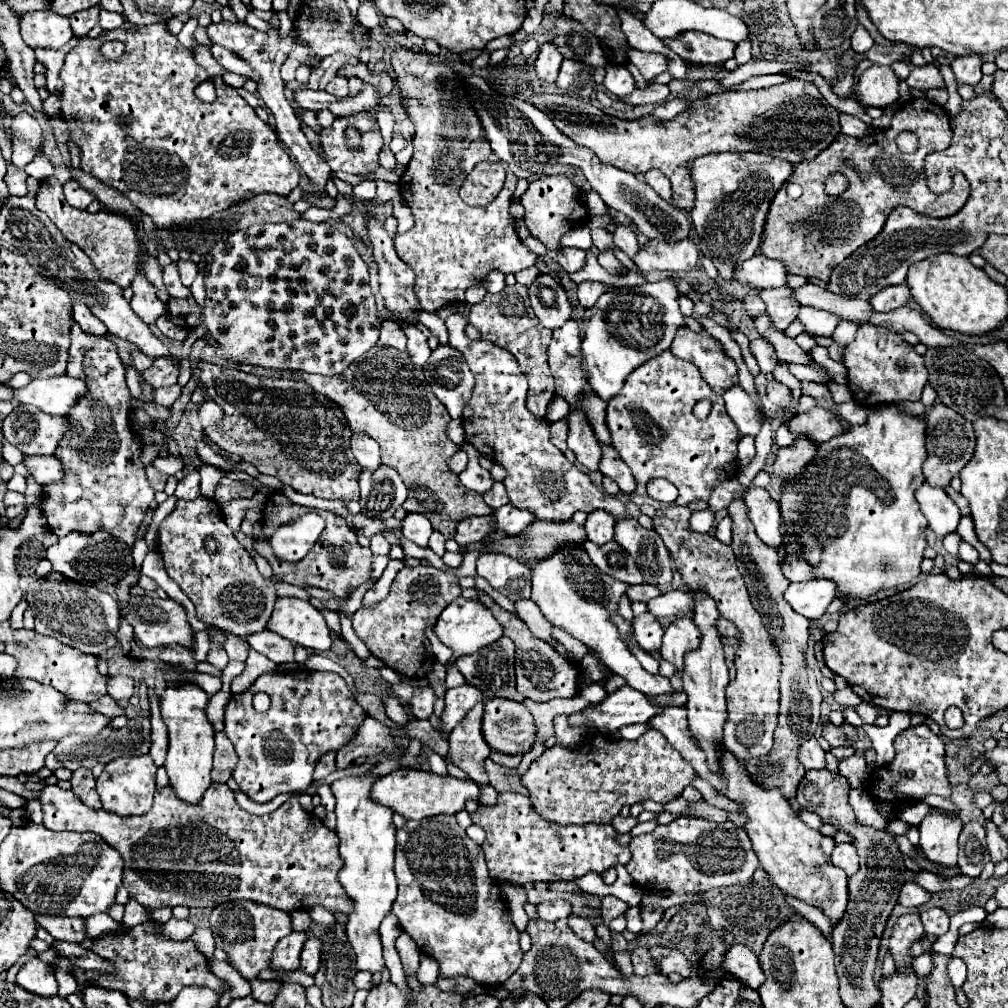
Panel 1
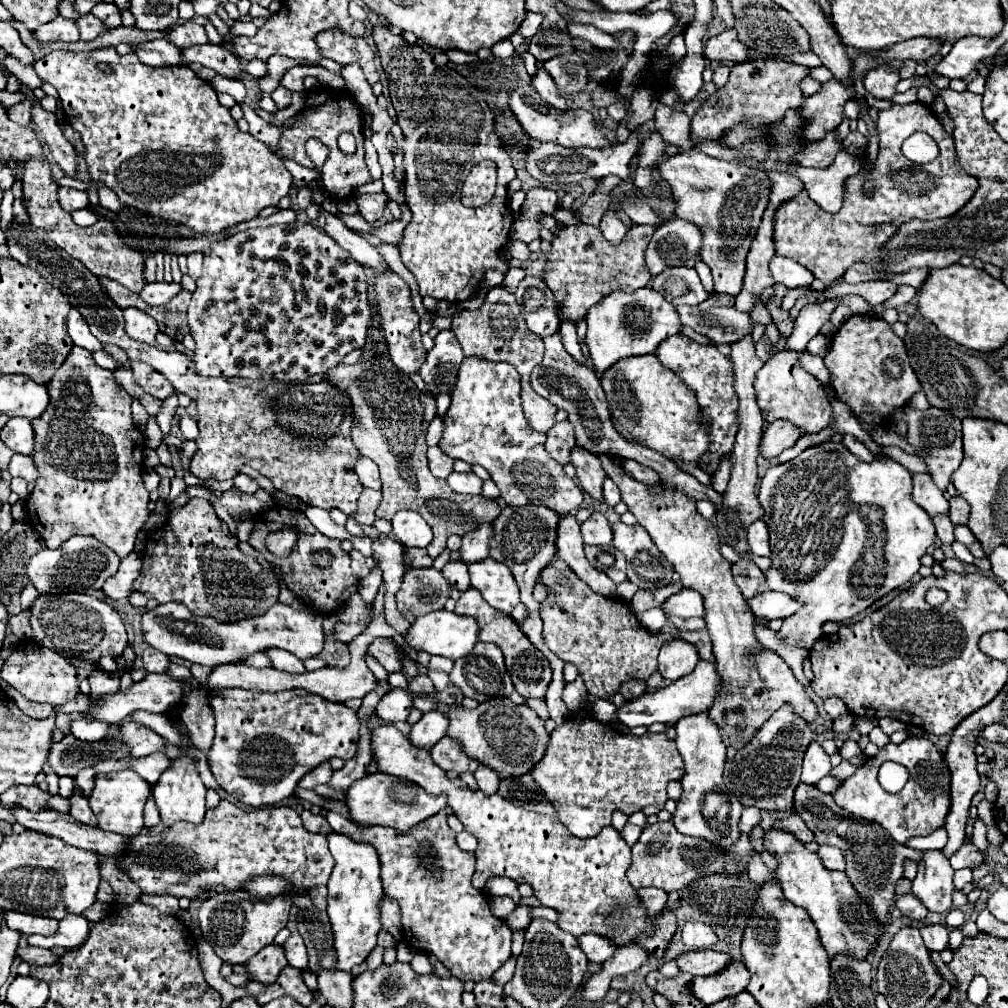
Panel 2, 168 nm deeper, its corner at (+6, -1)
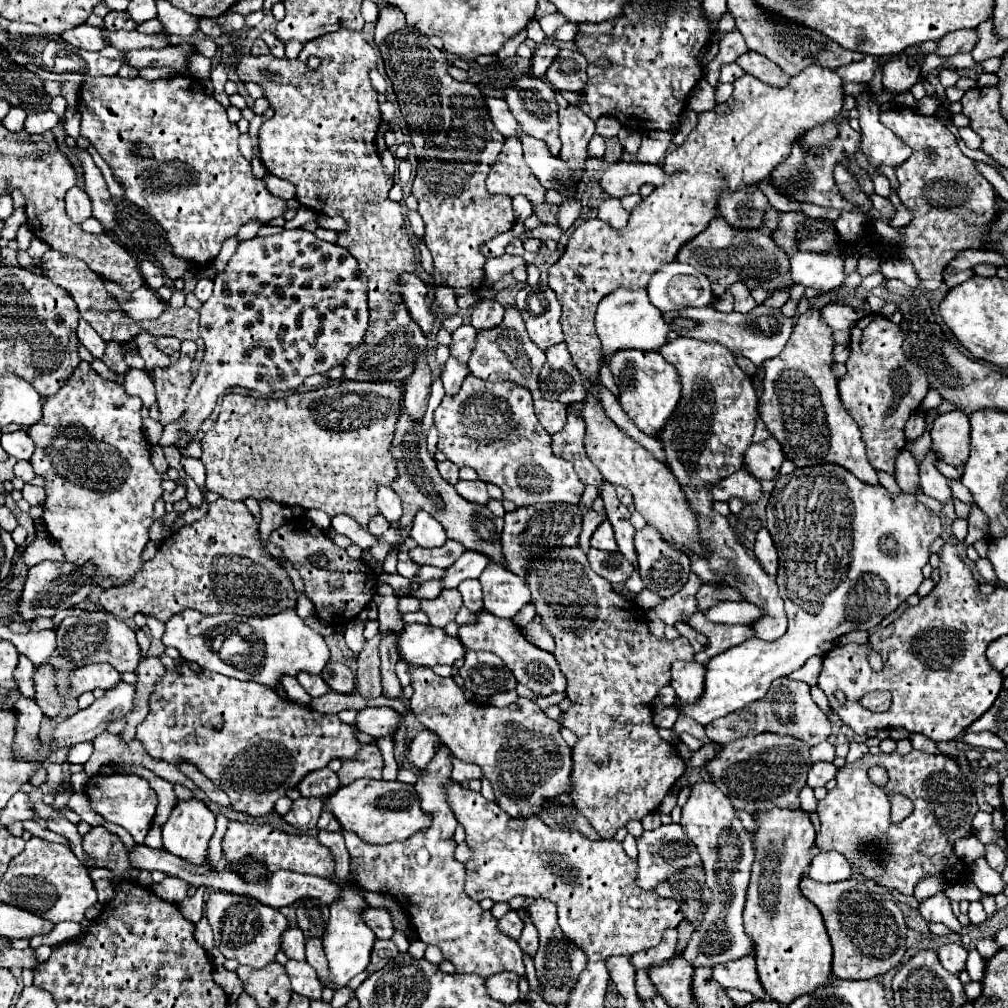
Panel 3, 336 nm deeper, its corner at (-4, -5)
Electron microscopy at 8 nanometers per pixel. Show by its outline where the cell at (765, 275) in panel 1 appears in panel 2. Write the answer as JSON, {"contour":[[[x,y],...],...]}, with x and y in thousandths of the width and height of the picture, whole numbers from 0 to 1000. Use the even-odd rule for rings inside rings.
{"contour":[[[769,253],[765,257],[765,261],[763,261],[763,267],[767,271],[769,281],[777,281],[783,287],[787,287],[787,285],[803,285],[805,279],[809,277],[807,271],[801,265],[793,263],[791,259],[787,259],[783,255]]]}

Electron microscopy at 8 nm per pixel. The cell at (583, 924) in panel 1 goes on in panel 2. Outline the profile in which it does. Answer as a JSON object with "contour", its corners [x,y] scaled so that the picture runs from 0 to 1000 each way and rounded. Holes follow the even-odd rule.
{"contour":[[[586,926],[576,930],[574,938],[582,945],[582,951],[588,955],[600,955],[610,945],[610,939],[606,938],[604,932],[594,930],[594,928],[586,928]]]}

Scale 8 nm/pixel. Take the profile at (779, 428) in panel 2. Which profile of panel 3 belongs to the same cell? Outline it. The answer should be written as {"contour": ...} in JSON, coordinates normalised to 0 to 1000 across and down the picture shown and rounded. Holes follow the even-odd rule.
{"contour":[[[763,434],[757,439],[747,439],[741,445],[739,453],[737,453],[739,463],[751,475],[767,475],[767,473],[771,473],[773,463],[775,463],[777,457],[779,457],[777,443],[773,441],[773,438],[769,438],[769,434]]]}

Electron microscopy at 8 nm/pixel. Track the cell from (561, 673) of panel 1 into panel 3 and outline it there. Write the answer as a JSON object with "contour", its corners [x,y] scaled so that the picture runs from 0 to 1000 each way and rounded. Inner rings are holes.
{"contour":[[[477,604],[475,608],[471,608],[471,618],[463,618],[455,622],[455,632],[459,636],[459,640],[467,646],[487,646],[491,650],[495,650],[503,662],[507,664],[507,668],[511,670],[511,674],[525,682],[531,689],[549,689],[549,688],[557,688],[563,682],[563,674],[559,672],[551,652],[535,642],[531,642],[529,638],[525,638],[519,630],[519,626],[507,616],[507,614],[497,614],[491,612],[489,608],[483,608],[483,604]]]}

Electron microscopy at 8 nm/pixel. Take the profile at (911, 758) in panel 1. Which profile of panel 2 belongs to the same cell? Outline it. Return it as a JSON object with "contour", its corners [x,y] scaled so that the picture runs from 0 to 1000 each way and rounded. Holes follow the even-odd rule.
{"contour":[[[902,731],[894,739],[882,737],[872,743],[866,755],[858,755],[854,761],[850,761],[850,765],[834,775],[824,789],[834,803],[852,809],[858,814],[872,816],[890,836],[898,838],[904,830],[922,828],[938,818],[943,799],[943,767],[936,749],[920,731]],[[878,755],[894,757],[902,765],[902,777],[898,777],[898,783],[892,787],[880,787],[870,775],[870,765]]]}

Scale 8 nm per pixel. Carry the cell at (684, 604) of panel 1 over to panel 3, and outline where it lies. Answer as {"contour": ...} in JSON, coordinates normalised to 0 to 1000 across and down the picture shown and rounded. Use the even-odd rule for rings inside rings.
{"contour":[[[711,596],[703,604],[697,606],[697,610],[707,618],[725,618],[725,620],[745,620],[745,616],[751,616],[755,612],[755,604],[745,600],[743,596]]]}

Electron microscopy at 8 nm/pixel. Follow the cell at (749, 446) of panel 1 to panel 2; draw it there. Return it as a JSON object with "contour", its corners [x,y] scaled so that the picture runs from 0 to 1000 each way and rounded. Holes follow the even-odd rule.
{"contour":[[[753,515],[749,517],[743,525],[741,525],[741,537],[743,537],[743,545],[749,551],[755,553],[763,553],[763,533],[761,533],[761,523],[759,519]]]}

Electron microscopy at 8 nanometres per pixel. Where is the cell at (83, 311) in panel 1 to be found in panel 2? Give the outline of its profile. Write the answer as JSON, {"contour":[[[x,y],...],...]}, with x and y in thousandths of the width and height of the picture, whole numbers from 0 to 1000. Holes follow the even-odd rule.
{"contour":[[[70,307],[68,316],[66,316],[66,326],[68,326],[68,332],[70,332],[74,342],[78,342],[86,348],[98,348],[100,346],[100,340],[88,330],[86,320],[82,318],[82,314],[76,307]]]}

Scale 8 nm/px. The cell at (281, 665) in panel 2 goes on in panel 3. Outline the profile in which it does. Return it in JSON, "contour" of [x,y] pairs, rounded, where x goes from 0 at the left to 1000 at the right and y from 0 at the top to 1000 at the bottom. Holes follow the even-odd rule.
{"contour":[[[297,668],[295,676],[297,676],[297,680],[299,680],[309,691],[316,691],[316,689],[322,689],[322,688],[326,686],[326,680],[322,680],[322,676],[318,674],[318,670]]]}

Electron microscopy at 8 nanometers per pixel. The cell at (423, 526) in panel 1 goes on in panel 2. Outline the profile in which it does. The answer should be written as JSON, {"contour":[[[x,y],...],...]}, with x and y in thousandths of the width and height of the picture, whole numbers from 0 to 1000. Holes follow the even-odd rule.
{"contour":[[[396,507],[388,519],[392,535],[400,543],[424,543],[430,535],[428,523],[412,507]]]}

